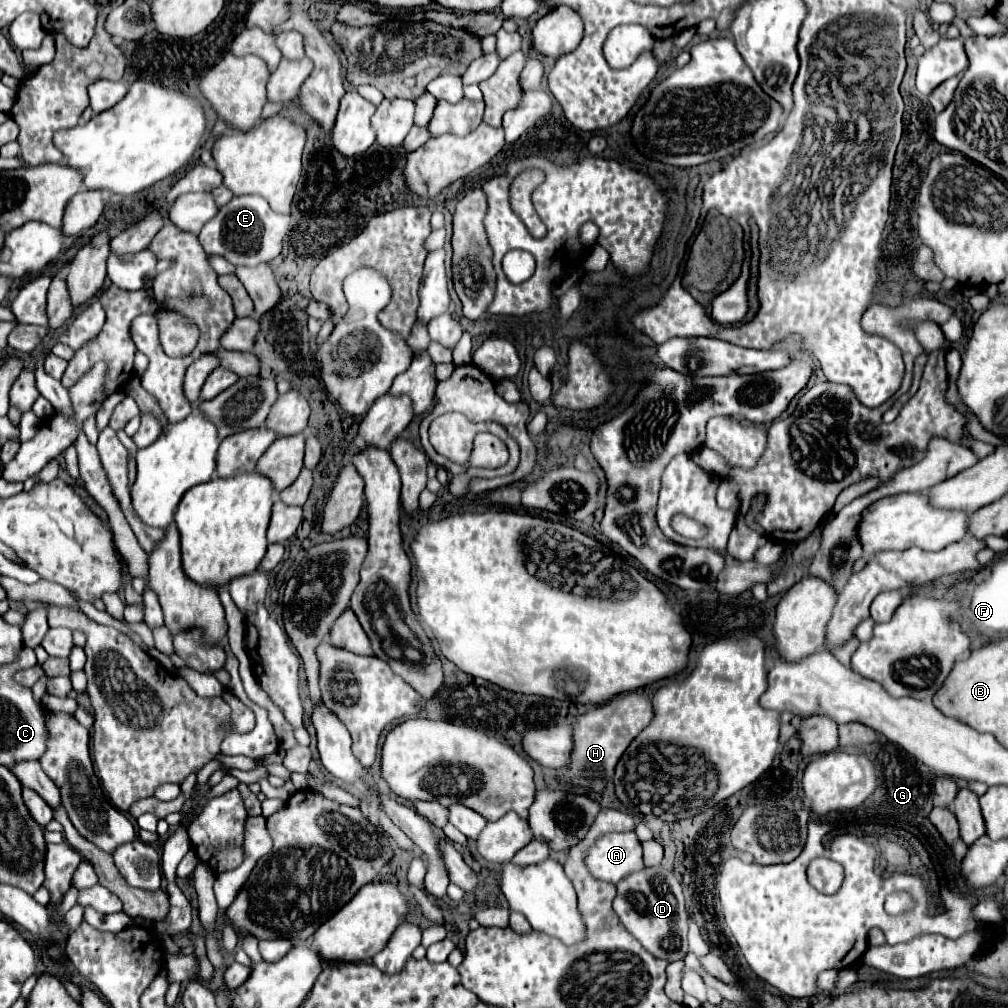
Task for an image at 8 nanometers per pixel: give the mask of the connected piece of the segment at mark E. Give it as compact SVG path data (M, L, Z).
M240 195L220 207L218 215L202 227L198 239L206 253L220 255L232 265L258 265L278 257L290 229L290 215L274 213L260 195Z

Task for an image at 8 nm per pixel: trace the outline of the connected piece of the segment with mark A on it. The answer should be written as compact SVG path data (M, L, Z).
M634 831L604 833L586 849L584 863L592 877L618 885L618 881L644 869L642 845Z

